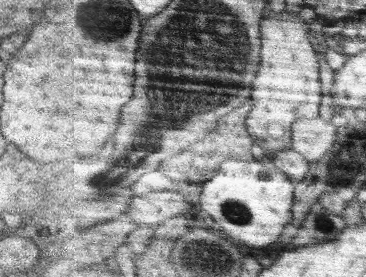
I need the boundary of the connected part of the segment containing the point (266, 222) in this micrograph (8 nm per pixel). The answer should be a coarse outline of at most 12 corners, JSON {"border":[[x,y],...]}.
{"border":[[230,159],[203,210],[245,247],[277,245],[295,183],[275,161]]}

